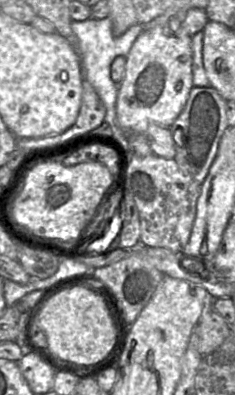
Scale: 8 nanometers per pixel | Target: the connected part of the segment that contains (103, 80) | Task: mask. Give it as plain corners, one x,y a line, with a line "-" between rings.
109,16
103,19
89,18
84,21
72,21
71,27
78,38
78,54
83,68
83,78
91,83
103,102
106,109
105,122
112,128
113,135
127,142
127,134
121,129
117,119
118,84
111,78
111,64
117,56
127,57
133,43
144,30
144,24
137,23
131,26
119,37
113,35
112,20

